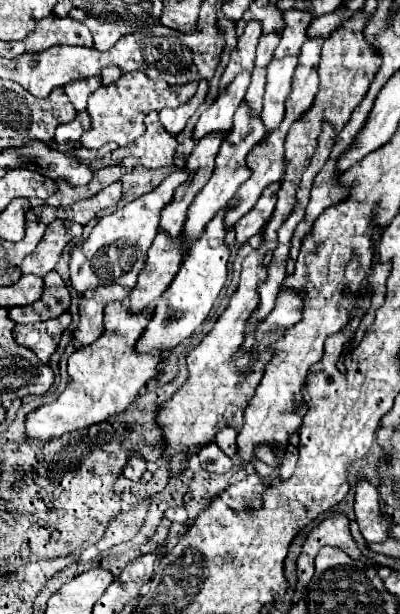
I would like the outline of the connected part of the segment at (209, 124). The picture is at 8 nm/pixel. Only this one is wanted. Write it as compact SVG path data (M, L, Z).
M247 70L239 72L235 76L235 80L227 86L227 92L219 94L215 98L215 102L197 120L197 126L195 126L195 132L193 132L195 142L201 140L203 136L207 136L209 132L231 128L233 114L235 114L237 106L241 104L243 96L249 88L249 82L251 82L251 72L247 72Z

